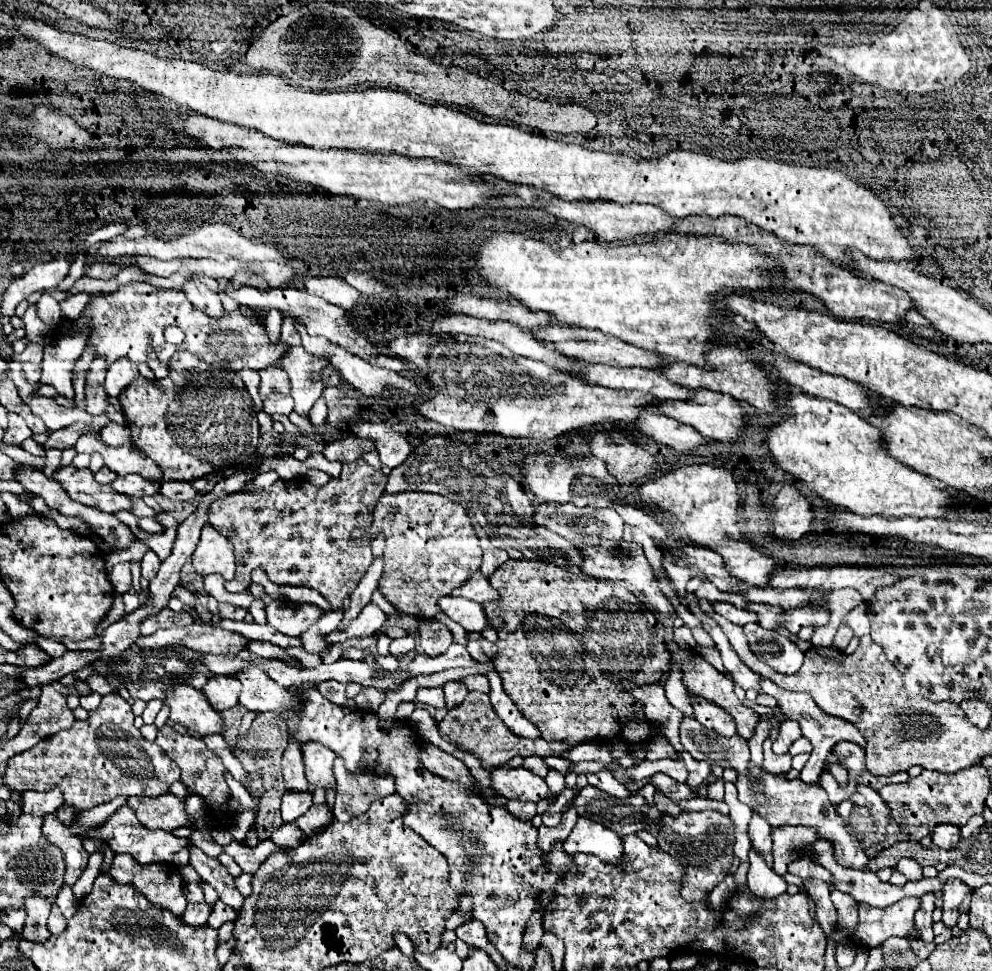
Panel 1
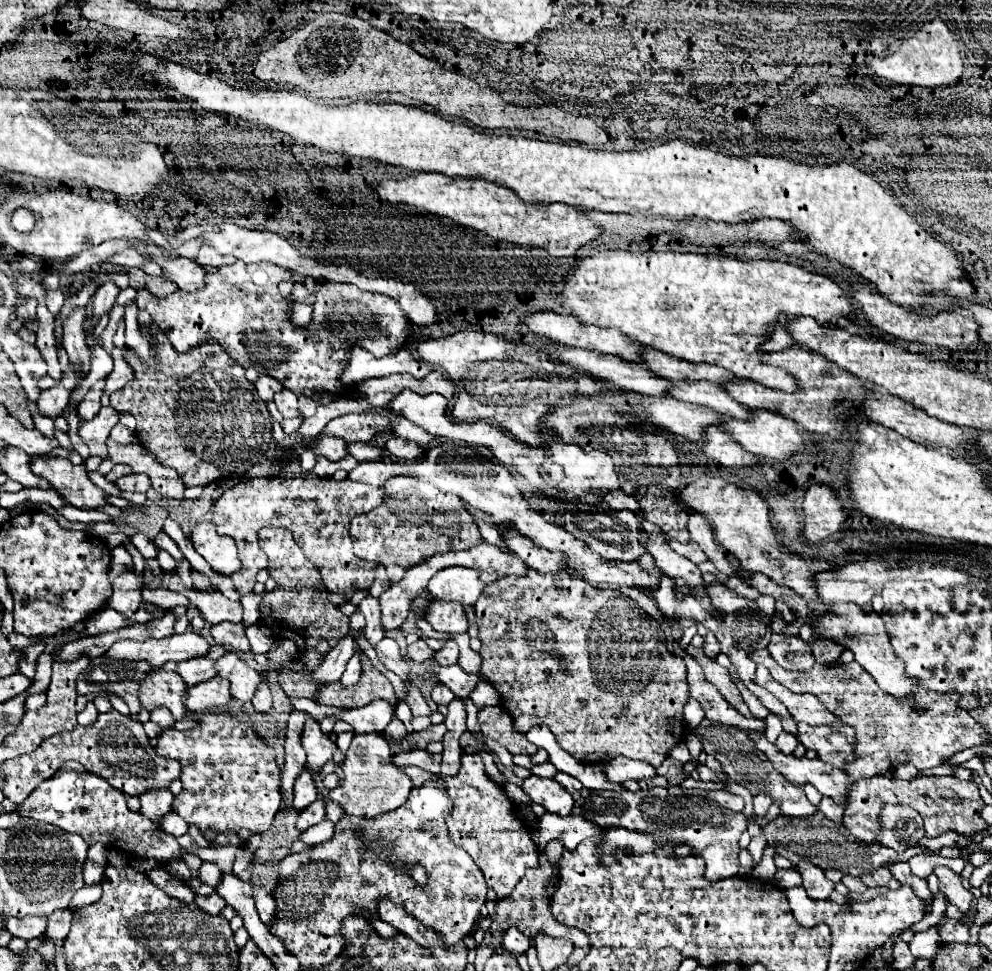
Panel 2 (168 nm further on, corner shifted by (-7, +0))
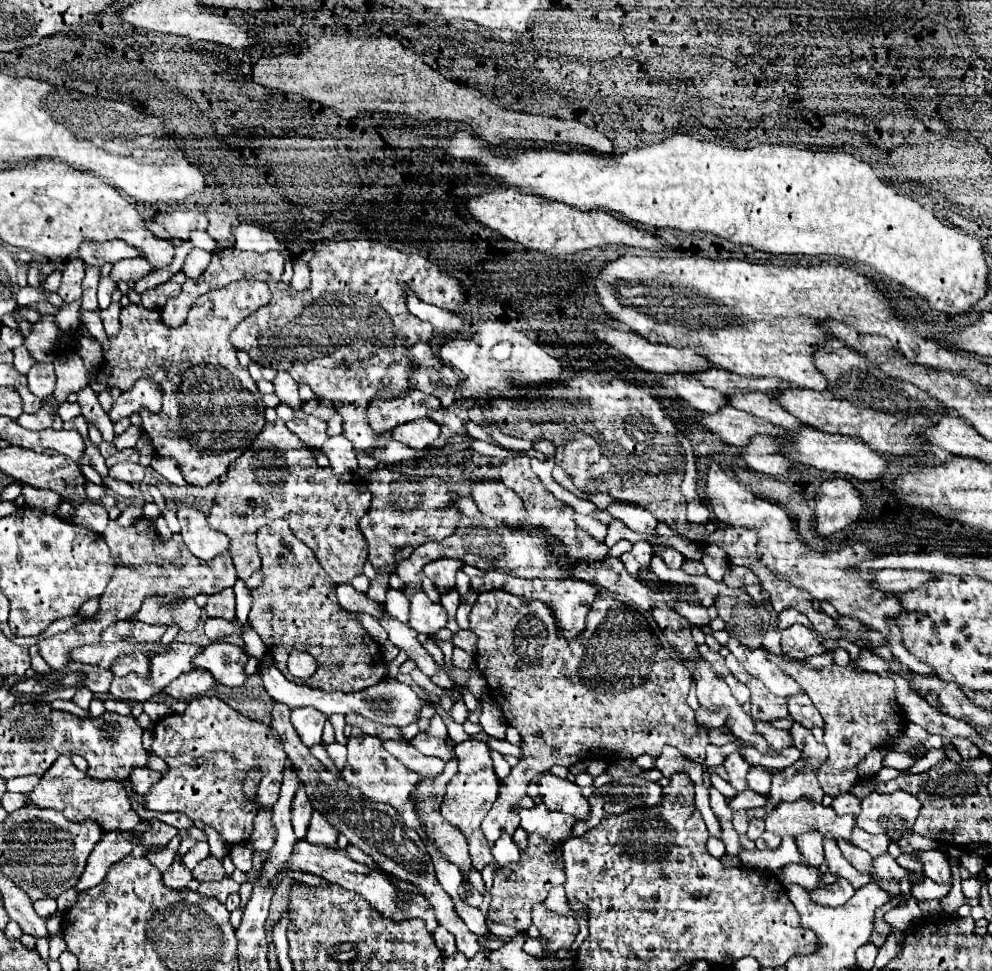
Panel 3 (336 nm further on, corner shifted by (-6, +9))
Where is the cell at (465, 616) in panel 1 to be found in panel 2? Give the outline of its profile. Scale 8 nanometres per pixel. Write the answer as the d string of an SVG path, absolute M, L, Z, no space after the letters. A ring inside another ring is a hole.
M434 601L428 607L426 621L430 621L432 627L438 631L468 633L468 617L464 605L456 601Z

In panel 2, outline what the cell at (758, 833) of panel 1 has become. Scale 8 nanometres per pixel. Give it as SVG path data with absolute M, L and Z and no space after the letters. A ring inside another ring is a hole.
M760 793L760 795L756 795L756 797L754 797L754 813L756 813L758 817L764 817L764 815L768 813L770 805L772 805L772 799L770 799L770 795L764 795L764 793Z

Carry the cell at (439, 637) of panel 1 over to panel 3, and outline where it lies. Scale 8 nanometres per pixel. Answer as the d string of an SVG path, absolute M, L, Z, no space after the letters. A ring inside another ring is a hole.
M455 648L455 650L453 650L453 664L455 664L457 668L469 670L469 668L471 668L471 662L473 662L473 656L469 656L465 650L461 650L461 648Z

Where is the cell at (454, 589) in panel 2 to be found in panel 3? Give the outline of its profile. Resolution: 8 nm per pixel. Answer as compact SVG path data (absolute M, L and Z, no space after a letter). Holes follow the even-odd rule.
M441 558L435 562L429 562L423 572L433 580L433 584L437 588L441 586L455 586L455 574L463 564L459 560L451 560L451 558Z

